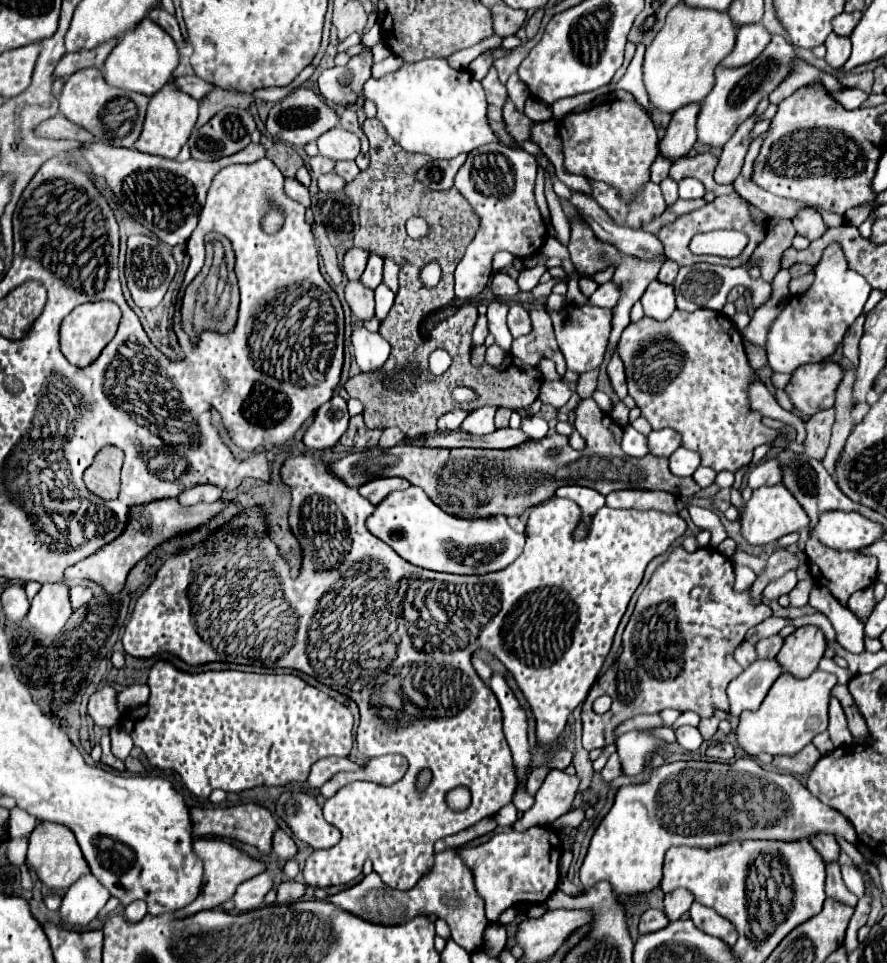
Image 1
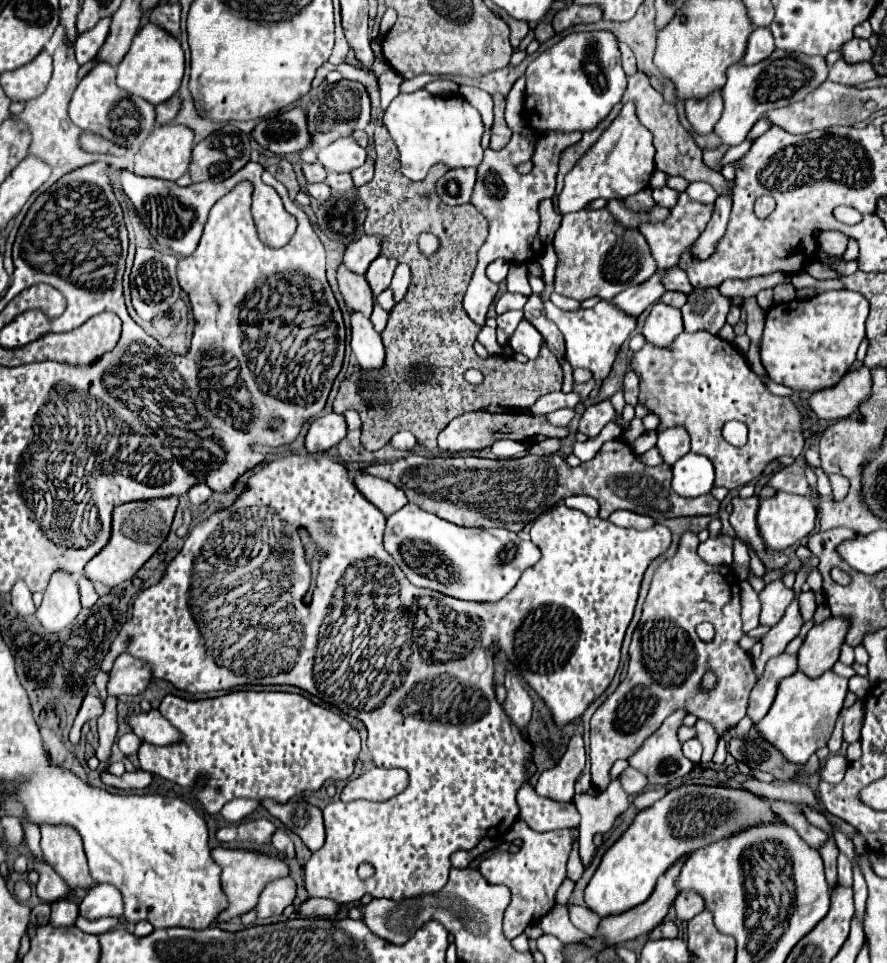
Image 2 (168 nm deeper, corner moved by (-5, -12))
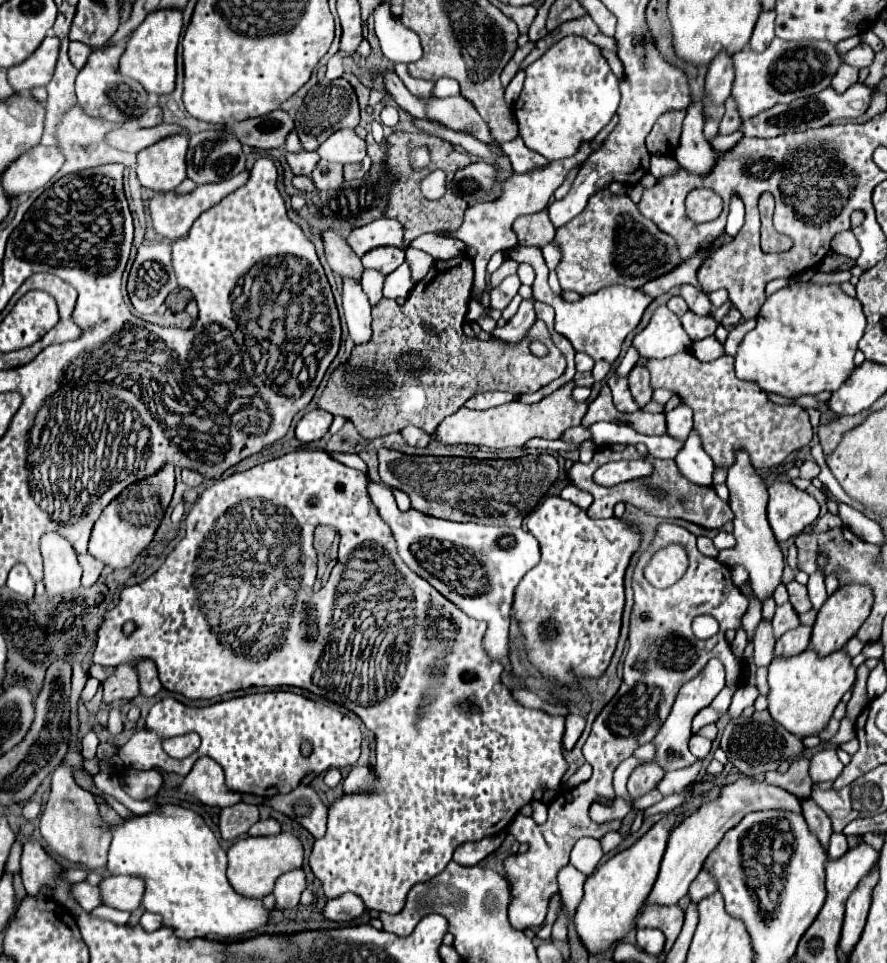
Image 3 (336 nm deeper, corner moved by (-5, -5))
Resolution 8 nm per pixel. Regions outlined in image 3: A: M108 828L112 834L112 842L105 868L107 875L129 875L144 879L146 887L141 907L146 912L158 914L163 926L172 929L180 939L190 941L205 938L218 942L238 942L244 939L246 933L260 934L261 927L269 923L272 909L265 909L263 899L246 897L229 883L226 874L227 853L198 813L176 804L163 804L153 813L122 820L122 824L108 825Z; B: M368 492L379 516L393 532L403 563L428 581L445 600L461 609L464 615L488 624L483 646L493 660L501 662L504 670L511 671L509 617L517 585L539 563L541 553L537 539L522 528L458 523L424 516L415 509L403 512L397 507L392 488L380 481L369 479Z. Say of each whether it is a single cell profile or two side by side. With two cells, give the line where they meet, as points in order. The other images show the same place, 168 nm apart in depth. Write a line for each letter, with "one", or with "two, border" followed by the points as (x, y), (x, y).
A: one
B: one

